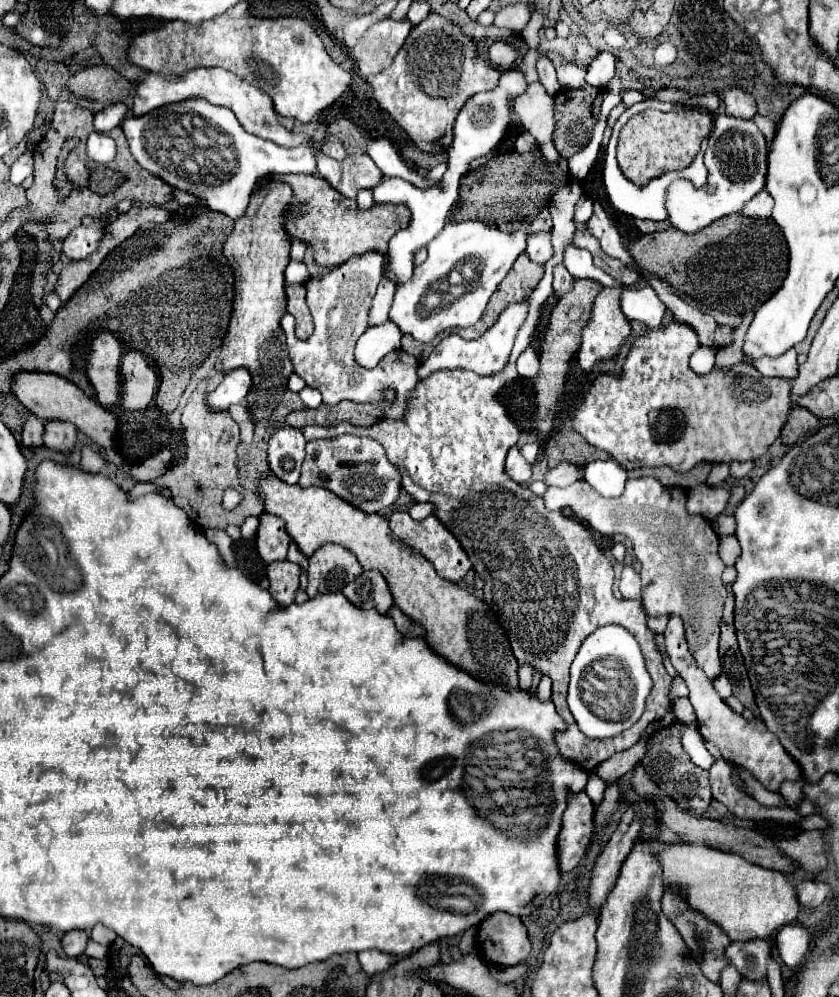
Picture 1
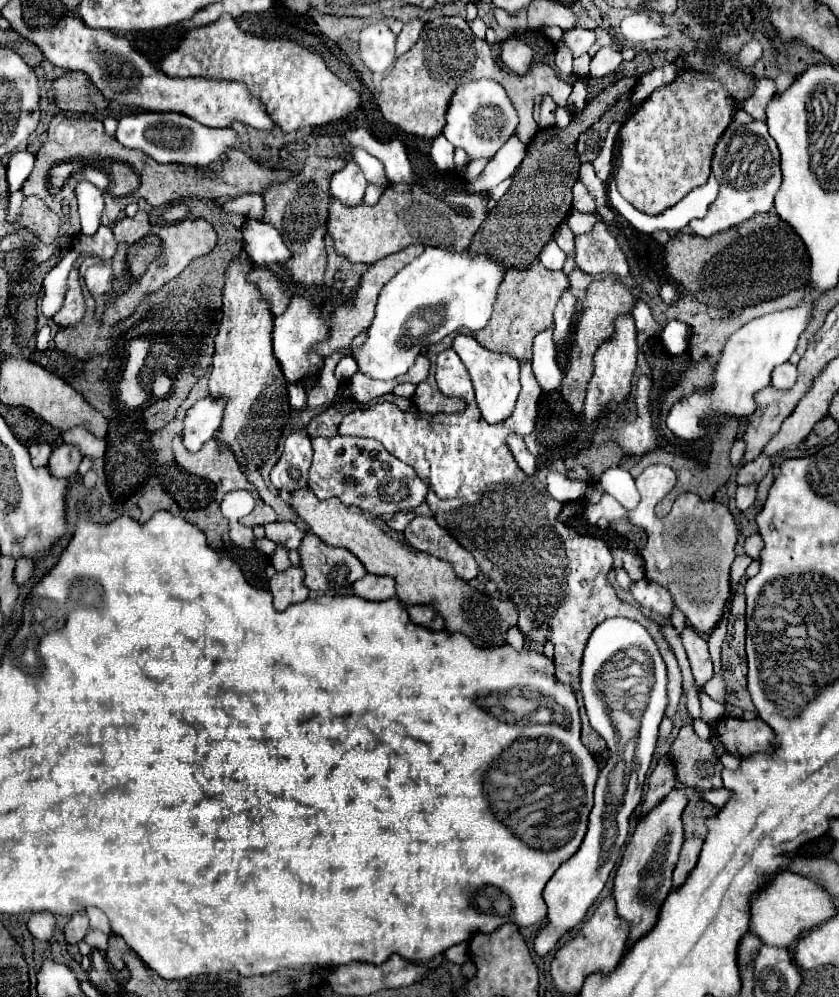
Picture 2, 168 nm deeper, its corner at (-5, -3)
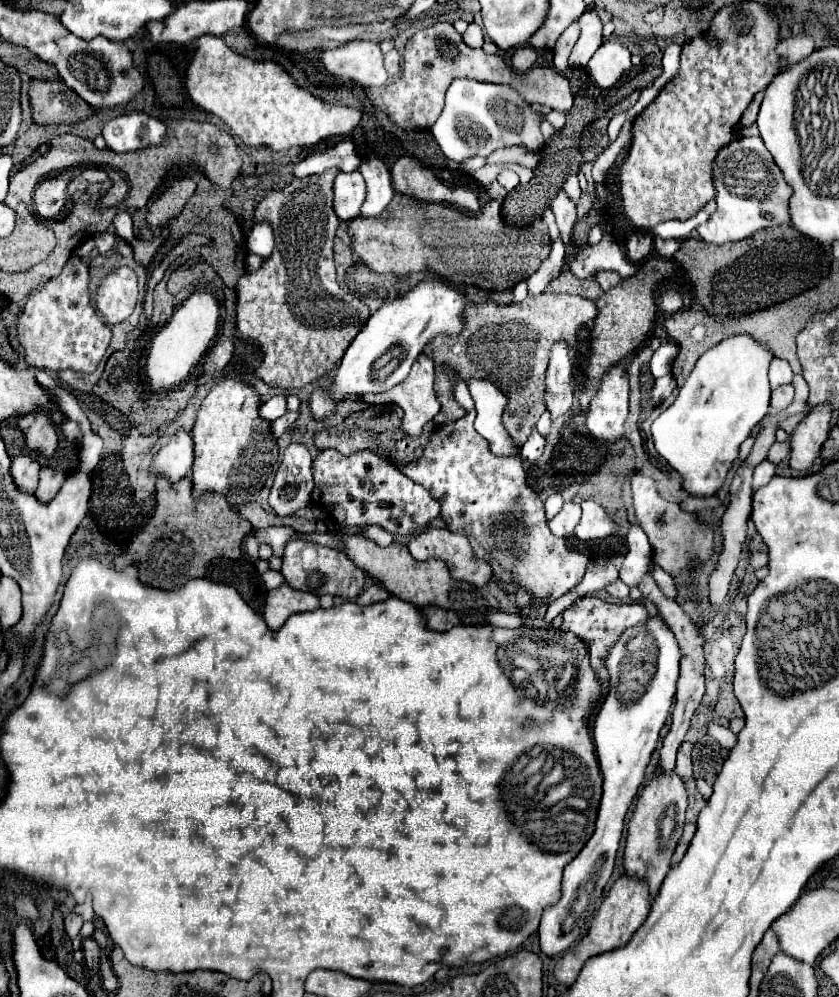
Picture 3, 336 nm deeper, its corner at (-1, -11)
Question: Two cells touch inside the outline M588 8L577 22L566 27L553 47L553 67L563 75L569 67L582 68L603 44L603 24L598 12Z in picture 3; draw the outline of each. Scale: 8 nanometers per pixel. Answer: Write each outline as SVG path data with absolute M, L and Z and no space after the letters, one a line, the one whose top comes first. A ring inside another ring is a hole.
M588 8L576 22L579 26L579 37L572 48L569 67L586 67L594 52L603 44L603 24L598 12L594 14L592 11L595 11L594 8Z
M572 23L566 27L564 32L560 34L556 45L553 47L553 67L559 74L563 75L569 68L569 57L572 48L577 44L579 37L579 26L577 23Z

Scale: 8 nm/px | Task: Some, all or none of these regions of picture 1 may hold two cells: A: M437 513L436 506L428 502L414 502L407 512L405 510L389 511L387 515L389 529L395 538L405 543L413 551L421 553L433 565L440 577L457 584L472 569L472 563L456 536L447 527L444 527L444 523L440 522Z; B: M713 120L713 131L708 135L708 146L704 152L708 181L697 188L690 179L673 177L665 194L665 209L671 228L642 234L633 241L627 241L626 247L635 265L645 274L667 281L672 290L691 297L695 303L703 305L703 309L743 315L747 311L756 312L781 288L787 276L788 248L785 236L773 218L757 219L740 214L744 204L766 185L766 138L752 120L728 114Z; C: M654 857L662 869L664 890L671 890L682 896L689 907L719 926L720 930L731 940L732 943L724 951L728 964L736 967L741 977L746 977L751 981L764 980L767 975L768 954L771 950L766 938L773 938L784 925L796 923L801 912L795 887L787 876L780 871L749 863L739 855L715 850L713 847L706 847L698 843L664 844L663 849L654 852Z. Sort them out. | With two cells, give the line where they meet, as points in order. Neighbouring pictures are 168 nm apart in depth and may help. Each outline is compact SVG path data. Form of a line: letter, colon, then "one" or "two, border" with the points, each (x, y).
A: two, border (408, 511), (416, 520), (425, 518), (430, 514), (436, 514)
B: two, border (739, 213), (735, 212), (717, 218), (709, 225), (693, 233), (686, 233), (671, 228)
C: two, border (765, 940), (763, 938), (753, 938), (731, 941)

